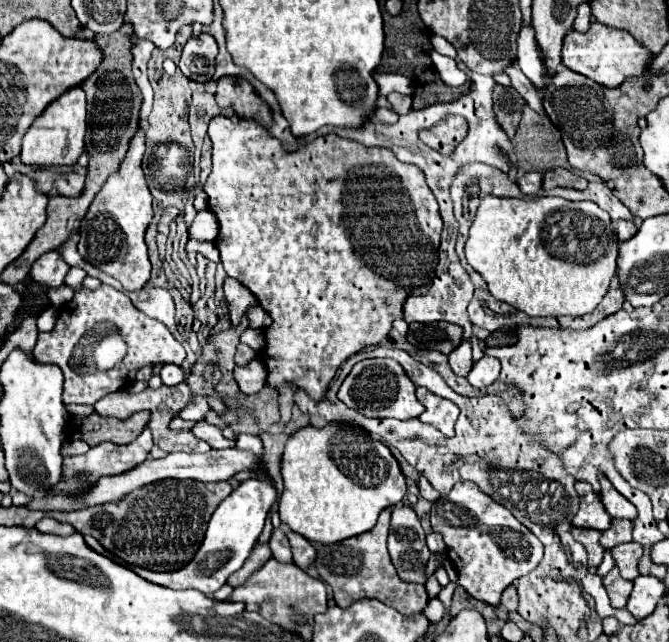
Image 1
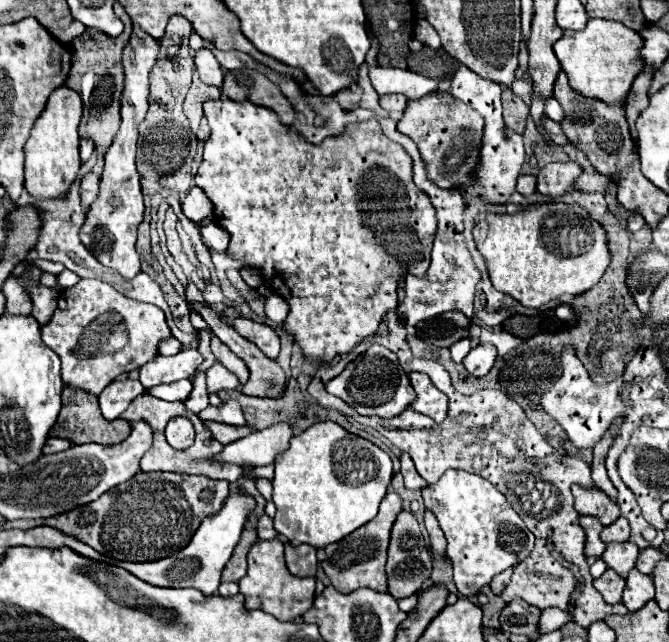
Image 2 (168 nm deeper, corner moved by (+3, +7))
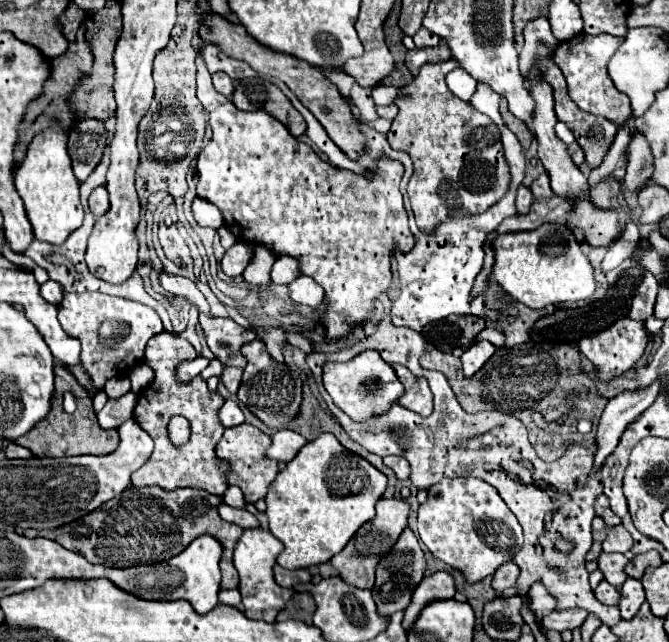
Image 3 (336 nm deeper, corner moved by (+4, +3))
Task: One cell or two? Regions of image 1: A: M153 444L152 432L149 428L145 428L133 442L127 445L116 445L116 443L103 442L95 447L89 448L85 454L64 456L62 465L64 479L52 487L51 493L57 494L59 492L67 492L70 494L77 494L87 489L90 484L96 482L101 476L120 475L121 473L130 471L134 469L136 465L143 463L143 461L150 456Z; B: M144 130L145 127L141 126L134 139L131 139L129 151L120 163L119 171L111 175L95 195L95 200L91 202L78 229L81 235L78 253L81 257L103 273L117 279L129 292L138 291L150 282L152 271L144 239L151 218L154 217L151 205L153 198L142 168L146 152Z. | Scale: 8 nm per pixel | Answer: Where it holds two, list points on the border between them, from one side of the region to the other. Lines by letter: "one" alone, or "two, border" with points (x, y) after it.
A: one
B: one

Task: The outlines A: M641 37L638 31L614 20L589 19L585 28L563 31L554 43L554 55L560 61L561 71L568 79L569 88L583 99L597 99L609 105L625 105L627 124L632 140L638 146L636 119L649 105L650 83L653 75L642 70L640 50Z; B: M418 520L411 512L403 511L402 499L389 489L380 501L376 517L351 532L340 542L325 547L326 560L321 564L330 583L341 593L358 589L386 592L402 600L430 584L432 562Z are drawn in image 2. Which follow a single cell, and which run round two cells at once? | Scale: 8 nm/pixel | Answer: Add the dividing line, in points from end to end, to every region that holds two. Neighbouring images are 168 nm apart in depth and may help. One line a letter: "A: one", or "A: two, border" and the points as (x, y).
A: two, border (642, 70), (634, 78), (625, 104)
B: two, border (402, 510), (396, 516), (395, 522), (391, 527), (386, 550), (384, 569), (387, 590)

